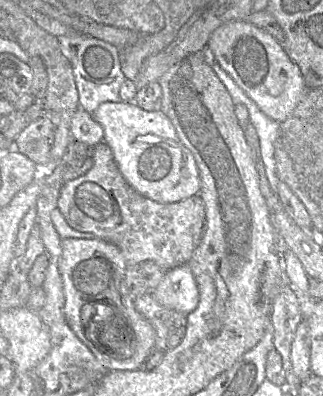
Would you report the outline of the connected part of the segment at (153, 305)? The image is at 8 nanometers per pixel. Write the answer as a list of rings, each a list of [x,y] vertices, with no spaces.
[[[150,291],[136,297],[134,307],[154,327],[158,349],[166,353],[181,343],[186,332],[186,314],[162,306]]]

